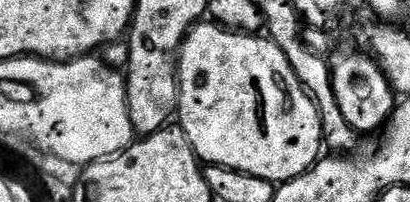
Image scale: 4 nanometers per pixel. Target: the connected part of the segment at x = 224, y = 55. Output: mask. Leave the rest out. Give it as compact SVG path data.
M214 21L197 23L178 49L176 123L203 164L215 163L252 177L264 177L264 181L275 185L303 175L318 162L324 151L318 106L296 77L286 54L268 37L239 33Z

